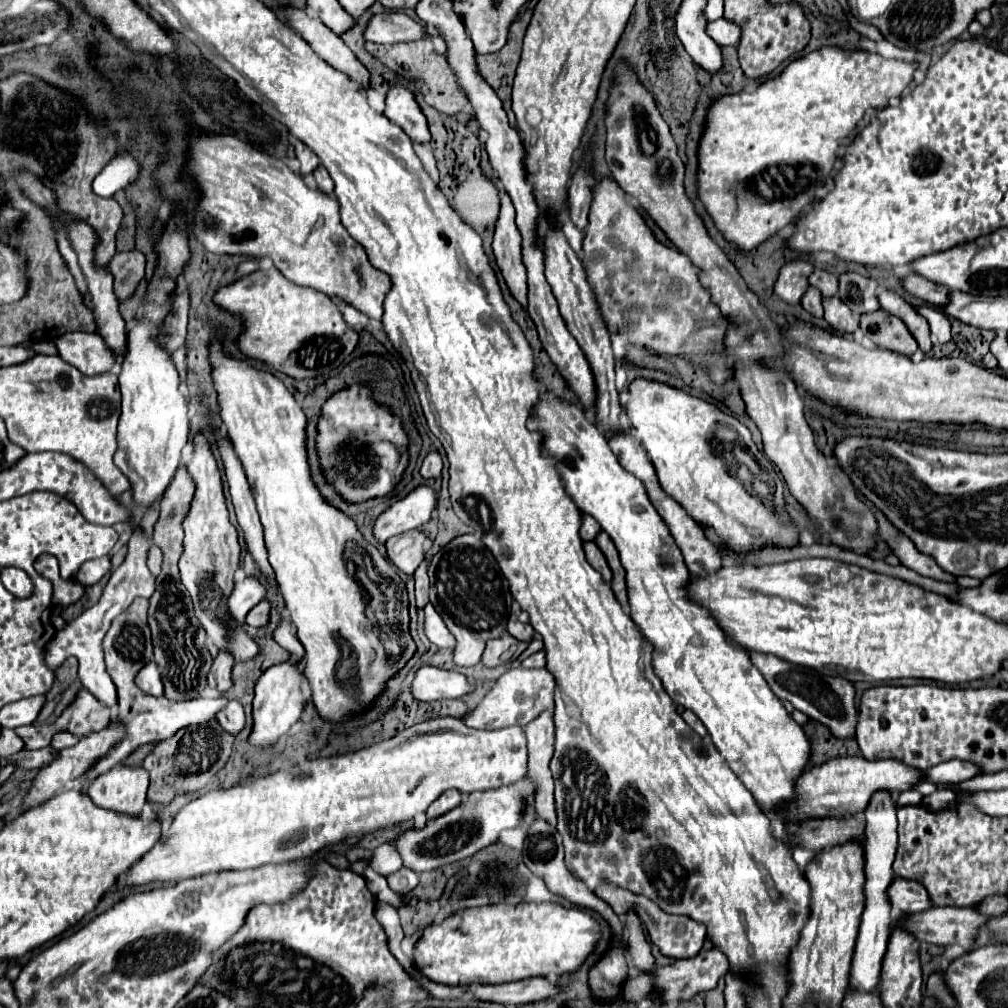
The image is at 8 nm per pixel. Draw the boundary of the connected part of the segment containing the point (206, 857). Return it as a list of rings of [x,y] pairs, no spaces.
[[[439,716],[439,718],[431,718],[425,720],[421,724],[415,724],[407,730],[401,730],[397,736],[383,740],[379,744],[367,746],[363,750],[357,752],[349,752],[343,756],[331,756],[331,758],[315,758],[315,760],[307,760],[303,764],[293,764],[285,770],[279,770],[275,774],[269,776],[261,776],[249,784],[239,784],[227,790],[213,790],[203,794],[201,798],[189,802],[171,822],[171,826],[161,834],[161,838],[155,842],[155,846],[143,856],[139,858],[123,876],[119,876],[115,880],[115,890],[119,888],[135,888],[135,886],[143,886],[143,884],[151,884],[151,882],[181,882],[187,878],[195,878],[195,876],[203,876],[203,874],[217,874],[217,872],[225,872],[225,870],[255,870],[267,864],[285,864],[289,860],[299,860],[299,858],[307,858],[313,856],[315,852],[327,848],[327,846],[335,846],[337,842],[343,842],[349,836],[361,836],[373,830],[381,830],[399,822],[407,822],[413,820],[415,814],[425,812],[427,806],[443,792],[449,788],[455,788],[459,792],[475,792],[475,790],[491,790],[491,788],[499,788],[505,784],[513,784],[517,780],[521,780],[527,772],[527,748],[525,748],[525,732],[521,726],[511,726],[511,728],[503,728],[503,730],[477,730],[477,728],[469,728],[465,722],[461,722],[459,718],[451,718],[451,716]]]

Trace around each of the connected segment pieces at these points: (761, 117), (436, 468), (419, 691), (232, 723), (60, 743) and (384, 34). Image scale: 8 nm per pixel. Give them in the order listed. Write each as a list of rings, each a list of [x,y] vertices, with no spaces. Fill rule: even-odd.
[[[821,48],[815,50],[811,54],[805,54],[797,60],[793,60],[779,76],[769,78],[765,82],[761,82],[757,86],[755,92],[737,92],[737,94],[725,94],[715,98],[705,114],[705,126],[703,126],[703,134],[699,138],[699,146],[697,146],[697,196],[703,202],[707,214],[711,216],[715,228],[723,234],[723,238],[731,244],[735,244],[741,250],[753,250],[755,246],[759,246],[763,240],[767,240],[775,230],[787,226],[793,218],[799,216],[799,212],[815,198],[817,186],[825,184],[831,174],[833,174],[833,164],[839,158],[839,140],[847,138],[851,134],[851,130],[855,130],[857,122],[863,118],[867,108],[885,108],[887,102],[895,96],[901,96],[901,92],[909,86],[911,76],[915,72],[915,64],[913,62],[903,62],[903,60],[889,60],[883,58],[875,52],[867,52],[867,50],[855,50],[849,58],[845,56],[845,52],[841,48]]]
[[[429,452],[421,464],[421,476],[423,478],[439,478],[441,476],[441,468],[443,468],[443,462],[441,462],[441,456],[437,452]]]
[[[421,666],[415,672],[411,694],[417,700],[441,700],[441,698],[459,698],[471,692],[473,686],[459,672],[439,670],[435,666]]]
[[[229,700],[221,712],[217,712],[217,722],[231,734],[237,734],[245,726],[245,714],[239,700]]]
[[[55,732],[55,736],[53,736],[53,746],[55,746],[57,750],[61,750],[61,748],[67,748],[67,746],[73,746],[77,740],[79,740],[79,738],[77,738],[75,734],[71,734],[71,732]]]
[[[383,12],[371,16],[367,28],[363,32],[365,40],[379,44],[395,44],[395,42],[411,42],[425,38],[429,34],[427,28],[413,22],[409,16],[401,12]]]

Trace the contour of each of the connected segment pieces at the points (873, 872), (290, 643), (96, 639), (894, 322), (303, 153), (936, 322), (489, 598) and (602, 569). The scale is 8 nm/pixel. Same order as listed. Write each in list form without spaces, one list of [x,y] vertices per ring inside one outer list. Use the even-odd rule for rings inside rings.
[[[877,790],[869,806],[865,808],[865,910],[861,916],[861,926],[859,926],[859,936],[857,936],[857,946],[853,954],[853,964],[851,964],[851,978],[849,978],[849,990],[863,990],[863,992],[875,992],[881,976],[881,962],[887,952],[889,944],[889,924],[891,924],[891,904],[887,900],[887,886],[895,878],[891,864],[895,858],[897,850],[897,806],[887,790]]]
[[[279,620],[279,622],[277,622],[277,628],[273,630],[273,640],[291,654],[291,660],[293,660],[293,662],[299,664],[299,662],[305,658],[305,648],[303,648],[303,644],[299,642],[299,638],[295,636],[293,626],[291,626],[289,620]]]
[[[137,530],[131,538],[131,552],[127,554],[125,562],[111,574],[107,586],[103,588],[103,594],[99,598],[99,602],[91,608],[87,608],[81,616],[77,616],[75,620],[71,620],[63,630],[59,630],[53,640],[47,644],[45,652],[43,652],[43,660],[47,664],[47,668],[55,670],[59,668],[69,656],[75,656],[79,660],[79,680],[81,684],[105,706],[115,706],[117,704],[117,692],[115,692],[115,684],[109,678],[105,664],[103,664],[103,652],[101,652],[101,640],[105,636],[105,632],[111,626],[111,620],[115,616],[119,616],[137,596],[149,598],[155,590],[155,576],[149,574],[149,568],[145,564],[145,554],[149,550],[149,540],[143,538],[143,534]]]
[[[877,310],[875,314],[863,314],[861,316],[861,330],[867,338],[871,338],[875,344],[893,350],[903,356],[911,356],[917,350],[917,342],[903,326],[903,322],[885,310]]]
[[[295,142],[295,156],[301,164],[301,174],[309,176],[315,172],[315,168],[319,166],[319,160],[315,158],[315,154],[311,150],[307,150],[307,146],[303,146],[301,142]]]
[[[919,308],[919,312],[927,318],[935,342],[939,342],[939,344],[951,342],[951,324],[943,312],[931,310],[931,308]]]
[[[463,534],[443,546],[429,564],[429,600],[441,614],[445,626],[455,636],[453,664],[457,668],[475,666],[481,660],[485,642],[499,638],[507,626],[511,592],[493,554],[483,546],[477,534]]]
[[[583,542],[583,550],[587,554],[587,562],[603,576],[605,582],[609,582],[611,580],[611,570],[607,566],[607,560],[605,560],[603,552],[597,548],[597,544],[595,542]]]

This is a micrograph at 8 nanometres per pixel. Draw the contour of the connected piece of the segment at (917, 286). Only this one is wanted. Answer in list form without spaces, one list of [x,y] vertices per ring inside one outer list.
[[[917,274],[901,276],[901,284],[903,284],[905,292],[909,292],[911,296],[921,298],[921,300],[925,300],[925,302],[929,302],[929,304],[935,304],[935,306],[941,306],[943,300],[947,300],[947,296],[949,296],[947,288],[937,286],[937,284],[929,282],[929,280],[923,280],[923,278],[917,276]]]

